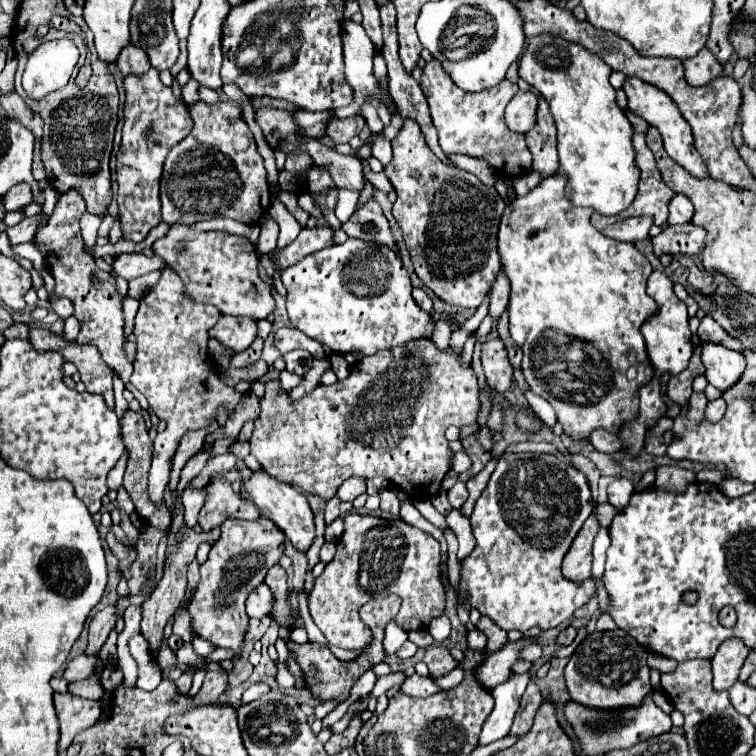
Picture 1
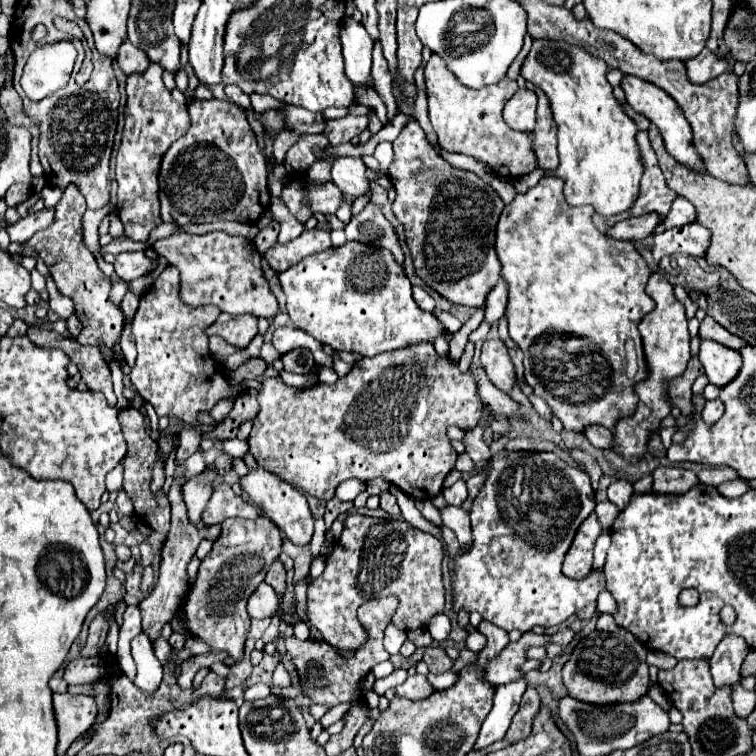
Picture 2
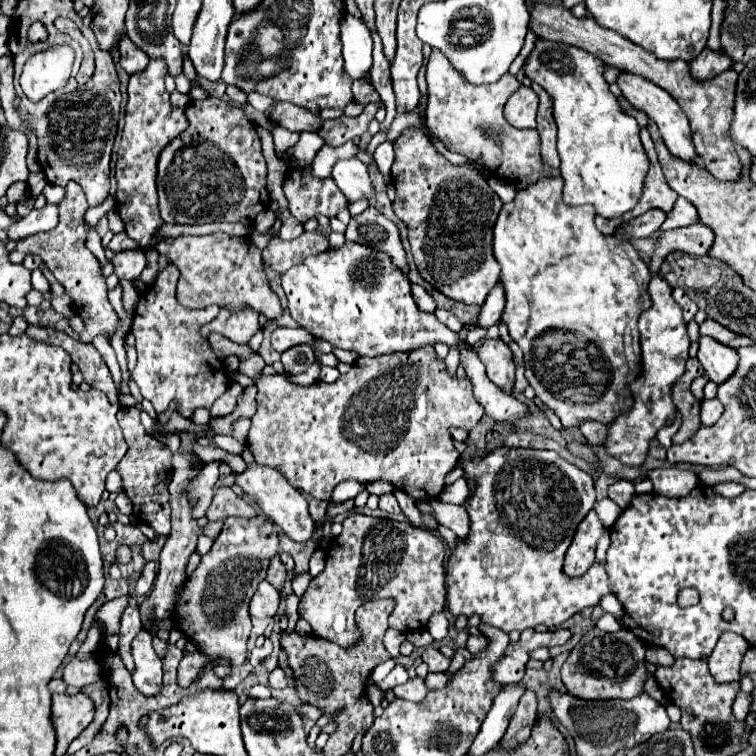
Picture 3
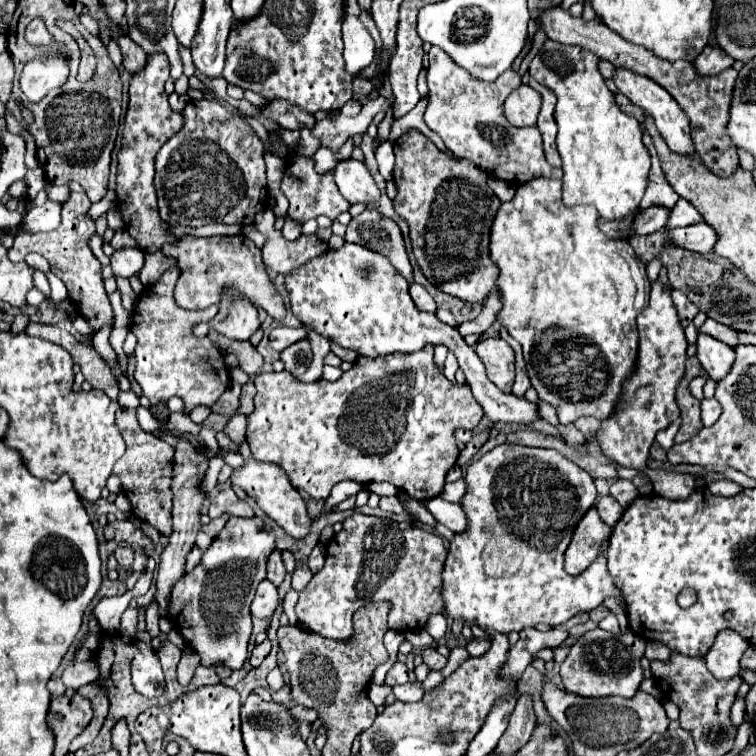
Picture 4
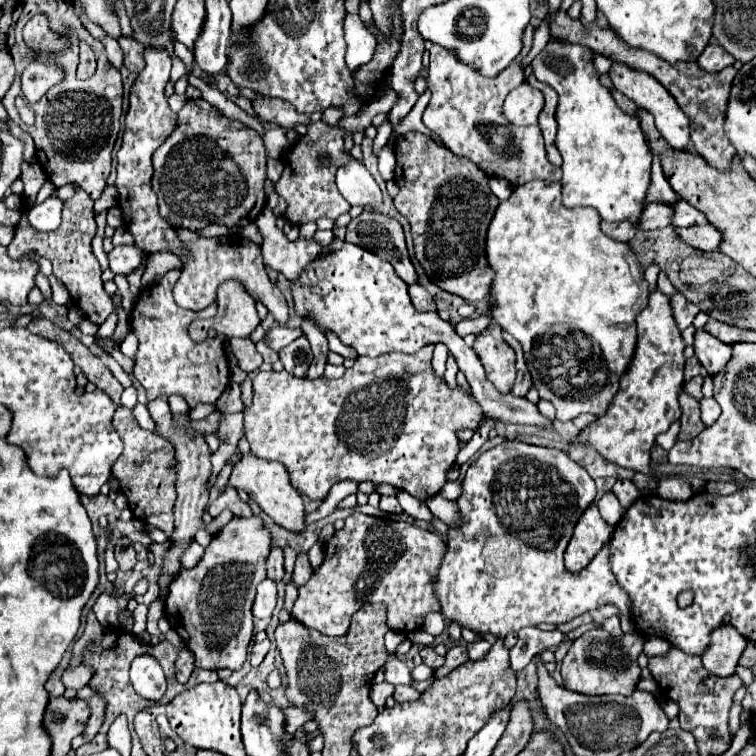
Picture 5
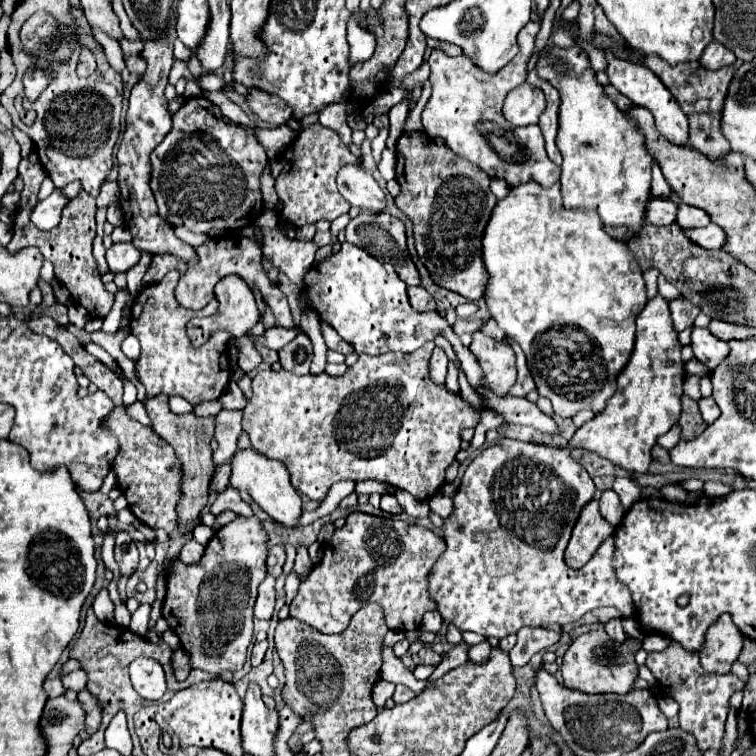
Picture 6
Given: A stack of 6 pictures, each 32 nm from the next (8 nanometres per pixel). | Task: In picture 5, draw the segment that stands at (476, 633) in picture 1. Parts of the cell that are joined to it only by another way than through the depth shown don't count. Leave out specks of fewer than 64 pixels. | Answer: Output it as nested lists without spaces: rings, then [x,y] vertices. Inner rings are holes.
[[[478,640],[478,642],[470,642],[468,644],[468,656],[472,658],[472,660],[480,660],[480,658],[484,658],[486,656],[486,652],[490,650],[490,642],[488,640]]]

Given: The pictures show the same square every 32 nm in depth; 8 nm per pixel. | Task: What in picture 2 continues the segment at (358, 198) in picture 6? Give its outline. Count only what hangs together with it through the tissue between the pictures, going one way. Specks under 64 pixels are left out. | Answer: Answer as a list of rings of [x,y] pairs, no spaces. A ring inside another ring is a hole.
[[[336,156],[332,162],[332,182],[342,190],[352,196],[362,196],[368,188],[370,182],[366,178],[366,166],[360,158],[350,158],[350,156]]]

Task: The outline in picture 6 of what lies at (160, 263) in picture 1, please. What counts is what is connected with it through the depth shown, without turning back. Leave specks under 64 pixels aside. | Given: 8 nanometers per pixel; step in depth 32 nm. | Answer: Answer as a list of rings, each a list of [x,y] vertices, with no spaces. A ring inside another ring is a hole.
[[[114,244],[108,252],[106,252],[106,260],[110,270],[116,272],[128,272],[130,268],[134,268],[140,260],[140,250],[134,248],[132,244]]]

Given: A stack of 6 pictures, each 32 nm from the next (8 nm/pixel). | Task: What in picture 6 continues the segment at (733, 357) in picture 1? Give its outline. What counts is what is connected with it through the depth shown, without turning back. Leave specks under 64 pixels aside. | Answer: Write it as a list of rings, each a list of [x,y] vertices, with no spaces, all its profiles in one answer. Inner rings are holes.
[[[694,328],[692,332],[692,350],[694,356],[712,372],[718,364],[730,354],[730,346],[722,340],[716,340],[706,328]]]

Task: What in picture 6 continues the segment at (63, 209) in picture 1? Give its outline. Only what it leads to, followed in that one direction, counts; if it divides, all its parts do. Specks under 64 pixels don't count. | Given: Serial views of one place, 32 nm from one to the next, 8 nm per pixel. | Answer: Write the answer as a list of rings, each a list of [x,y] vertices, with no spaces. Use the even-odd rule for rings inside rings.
[[[24,158],[20,162],[20,178],[24,180],[24,190],[22,190],[18,218],[14,222],[14,236],[12,236],[12,242],[8,244],[10,254],[16,254],[18,250],[22,250],[26,246],[36,246],[42,252],[42,256],[54,264],[54,276],[58,282],[62,282],[68,288],[72,300],[78,302],[82,308],[86,308],[90,318],[104,320],[108,316],[108,312],[112,310],[114,294],[104,290],[96,258],[92,256],[92,240],[96,236],[96,222],[94,222],[96,200],[92,196],[88,196],[88,192],[82,190],[76,198],[72,198],[72,204],[64,206],[60,226],[54,228],[52,232],[40,232],[38,228],[32,228],[32,222],[28,220],[28,212],[32,212],[32,208],[36,204],[36,194],[44,180],[40,164],[32,164],[30,160]]]

